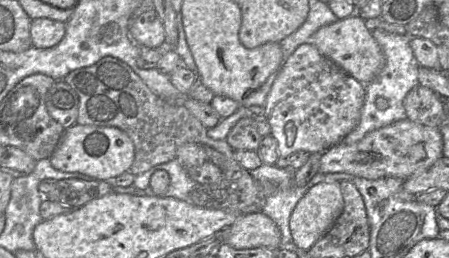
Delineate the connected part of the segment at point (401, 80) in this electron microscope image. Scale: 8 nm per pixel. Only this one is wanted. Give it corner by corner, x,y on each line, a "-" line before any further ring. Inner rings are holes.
374,29
372,35
379,44
385,57
385,64
379,75
370,83
364,84
366,88
365,100
361,109
361,116
358,125
341,141
349,145
361,140
367,133
388,126
394,122
407,118
403,100
407,93
419,84
417,62
410,40
412,37
400,34
394,34
382,29
-
384,97
388,101
388,107
385,110
379,110
376,107
376,99

